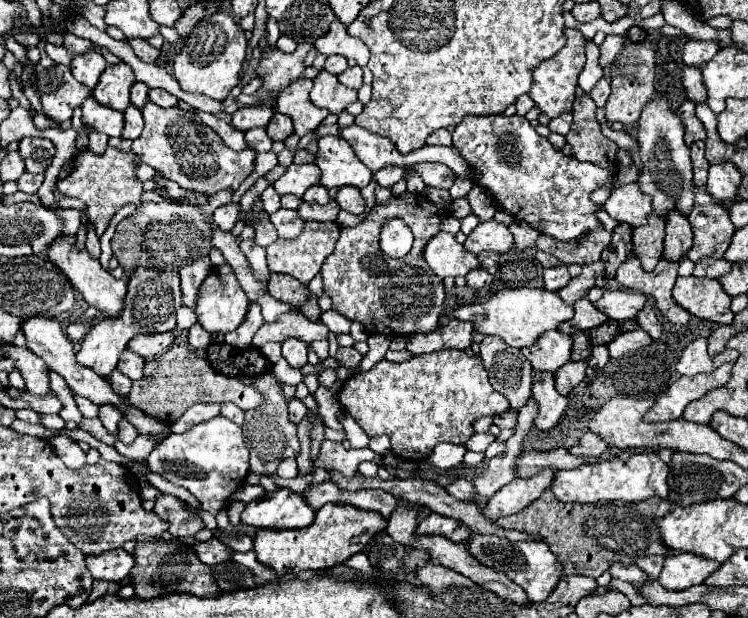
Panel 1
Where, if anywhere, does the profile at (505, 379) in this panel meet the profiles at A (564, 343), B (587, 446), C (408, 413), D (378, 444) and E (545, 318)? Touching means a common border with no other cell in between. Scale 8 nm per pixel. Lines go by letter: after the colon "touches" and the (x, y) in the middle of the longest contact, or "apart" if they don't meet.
A: touches (527, 359)
B: apart
C: touches (491, 383)
D: apart
E: touches (503, 341)

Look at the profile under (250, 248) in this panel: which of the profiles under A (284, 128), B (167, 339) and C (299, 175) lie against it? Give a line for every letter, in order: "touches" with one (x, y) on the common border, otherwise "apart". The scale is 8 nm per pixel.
A: apart
B: apart
C: apart

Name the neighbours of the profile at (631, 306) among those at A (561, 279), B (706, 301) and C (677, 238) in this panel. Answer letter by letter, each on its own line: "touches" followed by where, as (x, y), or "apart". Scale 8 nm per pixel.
A: apart
B: apart
C: apart

